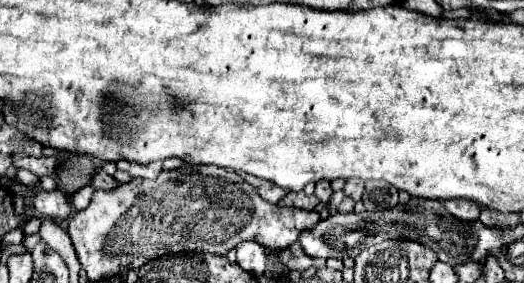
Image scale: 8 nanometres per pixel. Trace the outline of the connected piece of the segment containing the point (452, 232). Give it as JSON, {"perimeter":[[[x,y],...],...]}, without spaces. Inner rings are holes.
{"perimeter":[[[412,197],[406,205],[394,205],[392,209],[386,211],[362,211],[362,213],[352,211],[346,215],[334,213],[328,219],[320,221],[318,227],[314,227],[314,231],[302,235],[300,243],[310,257],[344,259],[344,257],[356,257],[360,251],[384,239],[416,241],[432,249],[438,261],[448,263],[452,267],[466,261],[480,261],[490,249],[500,247],[504,243],[504,237],[498,229],[486,227],[482,221],[474,221],[474,223],[458,221],[446,211],[442,201],[420,199],[420,197]]]}

